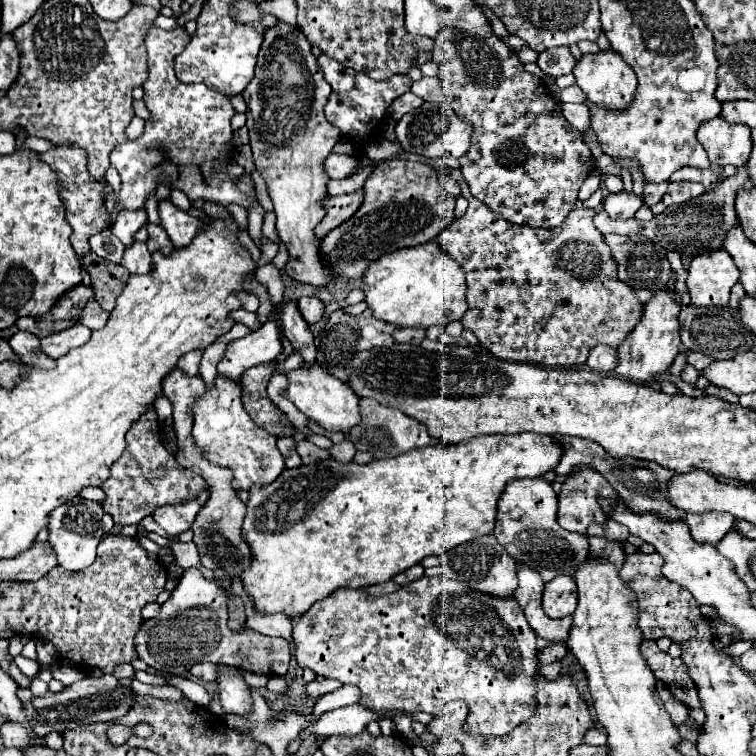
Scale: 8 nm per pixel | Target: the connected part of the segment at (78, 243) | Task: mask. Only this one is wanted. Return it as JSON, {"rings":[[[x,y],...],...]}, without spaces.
{"rings":[[[52,147],[48,153],[40,155],[42,161],[46,161],[52,171],[56,171],[58,181],[60,181],[60,195],[66,203],[66,219],[72,225],[74,233],[70,235],[72,247],[76,249],[78,257],[86,255],[90,251],[88,247],[88,239],[94,233],[100,233],[102,229],[110,227],[110,215],[104,209],[104,189],[102,185],[90,177],[88,169],[86,169],[86,153],[78,147]]]}

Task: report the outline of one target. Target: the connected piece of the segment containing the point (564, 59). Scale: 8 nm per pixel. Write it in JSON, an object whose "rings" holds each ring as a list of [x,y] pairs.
{"rings":[[[552,47],[538,55],[536,65],[550,77],[562,77],[562,75],[572,73],[576,59],[572,57],[568,47]]]}

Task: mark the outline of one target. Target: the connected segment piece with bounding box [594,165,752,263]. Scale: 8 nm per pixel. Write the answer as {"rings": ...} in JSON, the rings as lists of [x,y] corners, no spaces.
{"rings":[[[746,165],[736,169],[734,177],[726,177],[722,179],[716,189],[710,189],[706,193],[702,193],[696,199],[690,199],[682,205],[670,205],[666,207],[664,213],[656,215],[652,221],[636,221],[636,219],[626,219],[626,221],[616,221],[610,219],[606,211],[596,211],[594,215],[594,225],[602,231],[602,233],[618,233],[618,235],[642,235],[654,243],[660,243],[666,249],[676,249],[682,253],[684,263],[688,263],[696,253],[704,253],[704,251],[712,251],[714,249],[722,249],[722,241],[724,235],[728,231],[728,227],[736,225],[736,211],[734,211],[734,199],[736,199],[736,191],[740,187],[752,187],[752,181],[748,179],[748,169]]]}

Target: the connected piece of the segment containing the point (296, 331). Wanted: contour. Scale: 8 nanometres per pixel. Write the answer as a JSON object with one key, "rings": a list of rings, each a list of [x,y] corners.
{"rings":[[[296,301],[286,303],[280,317],[282,317],[282,325],[284,325],[284,335],[292,343],[294,351],[302,355],[304,365],[310,367],[314,363],[314,359],[316,359],[314,337],[312,337],[312,331],[308,327],[308,323],[300,315],[300,311],[296,307]]]}

